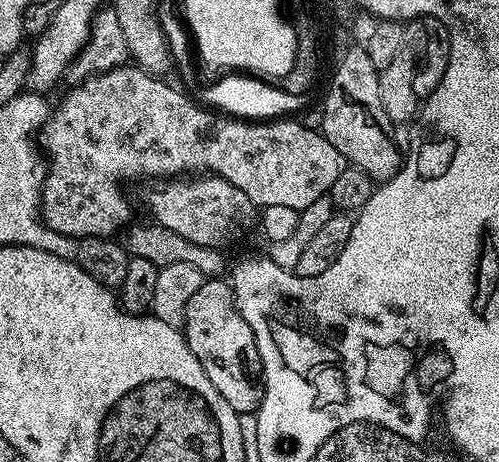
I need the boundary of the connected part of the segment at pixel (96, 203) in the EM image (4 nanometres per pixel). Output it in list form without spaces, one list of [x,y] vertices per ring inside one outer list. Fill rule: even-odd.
[[[137,65],[114,67],[111,71],[95,73],[81,80],[63,97],[62,104],[59,107],[55,106],[53,108],[50,118],[47,119],[40,132],[40,147],[44,152],[44,158],[47,162],[46,180],[42,186],[40,218],[48,229],[77,240],[96,237],[97,235],[105,235],[107,237],[117,236],[119,234],[117,231],[120,230],[119,232],[121,232],[131,222],[130,203],[126,200],[125,193],[122,192],[122,182],[125,179],[169,181],[175,177],[185,176],[187,173],[219,175],[224,181],[236,185],[236,189],[241,189],[254,202],[255,207],[259,209],[268,205],[289,205],[291,209],[296,209],[299,212],[304,210],[308,205],[312,205],[312,201],[327,198],[332,185],[336,182],[336,177],[340,177],[340,173],[348,165],[345,157],[340,153],[340,149],[336,149],[336,145],[332,145],[332,141],[328,141],[321,130],[314,128],[313,131],[312,128],[305,127],[302,123],[293,123],[292,120],[294,119],[290,117],[283,118],[281,121],[243,121],[241,118],[227,117],[217,110],[207,109],[205,106],[199,105],[194,99],[193,101],[190,100],[185,95],[185,90],[179,89],[180,91],[177,91],[176,88],[169,87],[165,83],[166,81],[165,78],[148,74],[147,71],[143,71]]]

